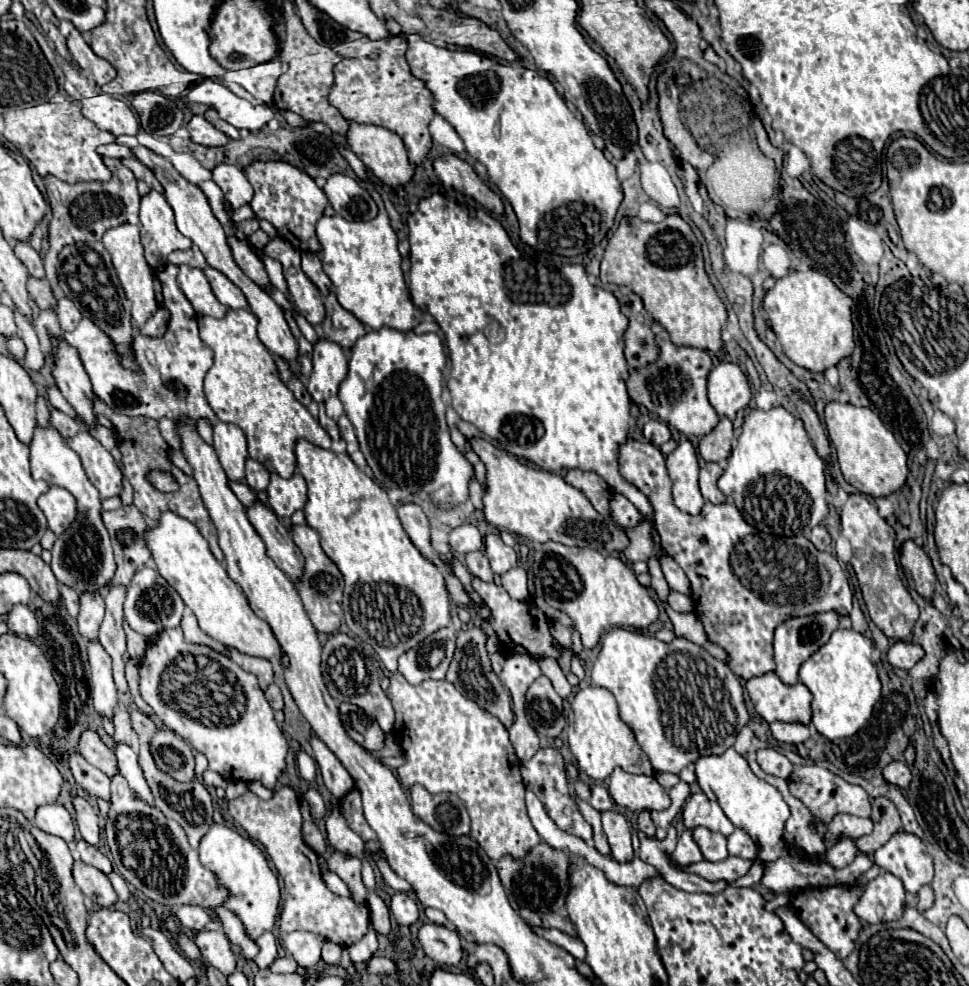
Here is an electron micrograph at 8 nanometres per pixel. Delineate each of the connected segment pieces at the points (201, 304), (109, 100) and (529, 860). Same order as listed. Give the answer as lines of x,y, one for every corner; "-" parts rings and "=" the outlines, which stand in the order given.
180,266
180,274
178,274
178,284
182,288
182,292
186,294
186,298
190,300
190,304
194,306
196,314
208,314
212,318
224,318
228,308
224,304
218,302
218,298
214,296
208,278
204,276
204,272
200,268
188,268
188,266
=
96,94
92,98
82,100
82,114
92,120
98,128
108,130
116,136
128,134
136,136
140,132
140,122
132,108
108,94
=
540,842
528,852
528,856
516,860
504,856
496,864
500,880
506,888
506,894
516,900
518,906
526,906
536,914
548,914
552,910
562,910
564,900
568,898
568,852
556,850
546,842

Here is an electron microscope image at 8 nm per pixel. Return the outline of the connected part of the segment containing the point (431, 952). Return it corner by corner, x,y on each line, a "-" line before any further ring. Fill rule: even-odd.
422,924
418,940
424,952
442,966
456,966
464,956
458,932
444,924

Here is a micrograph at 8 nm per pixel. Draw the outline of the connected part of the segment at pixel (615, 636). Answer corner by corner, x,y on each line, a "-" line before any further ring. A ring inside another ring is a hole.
612,628
602,636
600,654
592,668
592,684
604,686
614,694
622,720
634,730
640,748
648,754
656,772
680,774
684,766
696,762
700,756
726,752
734,744
736,734
750,720
742,686
728,664
686,638
674,638
666,644
648,634

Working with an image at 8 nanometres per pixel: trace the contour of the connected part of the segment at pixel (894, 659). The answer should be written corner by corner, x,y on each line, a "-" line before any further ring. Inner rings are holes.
904,640
894,642
888,650
888,662
894,668
902,668
902,670
910,670
922,658
924,658
924,648
912,642
904,642

